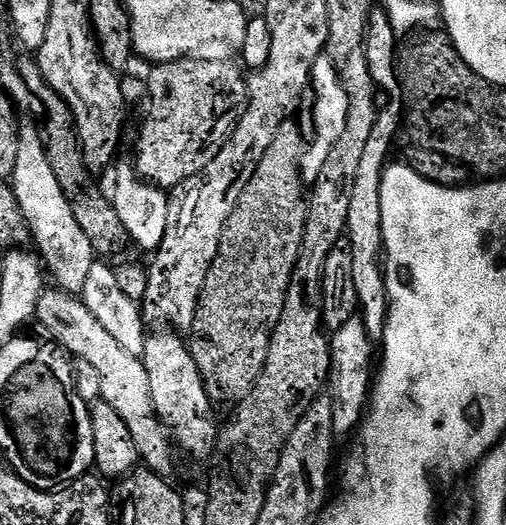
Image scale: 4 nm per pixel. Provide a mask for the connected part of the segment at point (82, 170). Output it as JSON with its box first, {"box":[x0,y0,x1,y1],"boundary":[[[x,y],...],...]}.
{"box":[18,56,129,258],"boundary":[[[25,56],[21,62],[18,61],[18,70],[22,75],[22,80],[26,84],[26,88],[30,90],[32,97],[39,100],[42,110],[45,112],[45,120],[38,125],[39,137],[43,143],[45,154],[49,158],[49,166],[53,166],[53,174],[57,174],[57,183],[61,186],[61,194],[65,194],[65,202],[69,202],[69,206],[73,206],[73,218],[77,218],[77,226],[81,226],[81,230],[85,230],[85,238],[89,238],[89,242],[93,246],[96,257],[111,258],[107,256],[115,256],[118,252],[123,252],[129,248],[129,237],[125,226],[121,226],[121,218],[117,218],[117,210],[114,208],[112,201],[95,185],[91,170],[83,161],[83,152],[79,149],[79,139],[75,136],[75,122],[68,110],[67,103],[63,99],[56,97],[56,94],[50,87],[46,85],[46,80],[41,74],[40,66],[36,59]]]}

